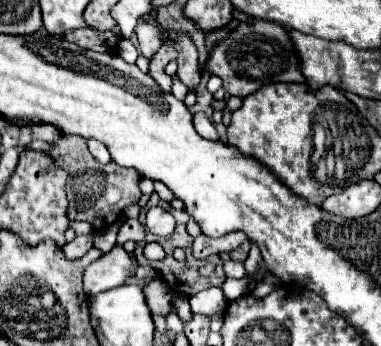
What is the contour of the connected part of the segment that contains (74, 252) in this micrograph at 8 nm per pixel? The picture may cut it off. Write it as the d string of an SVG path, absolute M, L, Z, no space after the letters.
M75 236L75 240L71 240L69 244L63 246L63 254L67 260L77 260L77 258L85 256L91 248L93 248L93 242L87 236Z

